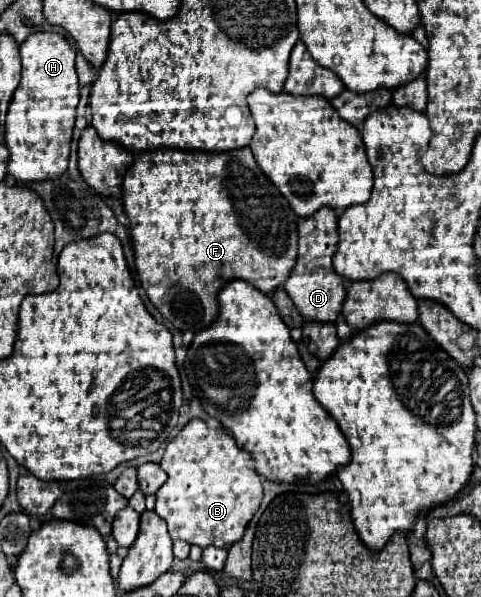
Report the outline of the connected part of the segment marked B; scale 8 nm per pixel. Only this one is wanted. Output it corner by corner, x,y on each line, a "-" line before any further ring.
191,420
179,434
167,444
167,450
161,460
161,468
167,472
167,482
157,490
155,512
169,526
173,538
185,540
195,546
217,546
229,548
239,542
245,534
245,528
263,500
263,480
255,474
251,456
235,444
235,438
225,432
225,428
209,428
203,420

